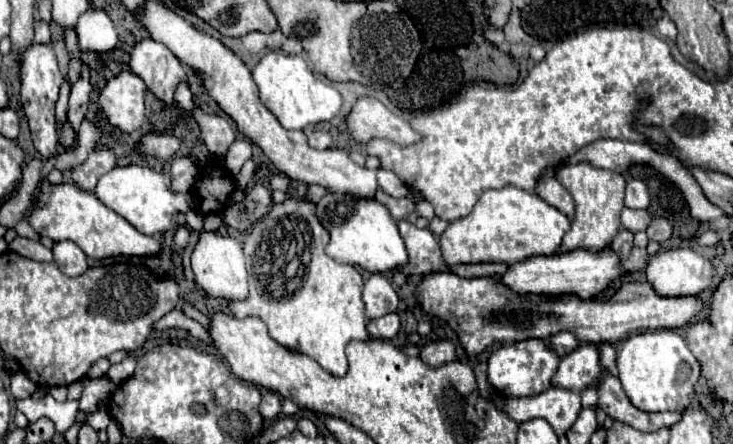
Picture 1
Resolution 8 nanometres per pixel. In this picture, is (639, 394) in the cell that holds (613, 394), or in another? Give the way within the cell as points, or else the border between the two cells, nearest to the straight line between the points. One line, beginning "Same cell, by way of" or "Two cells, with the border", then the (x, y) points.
Two cells, with the border (618, 377), (624, 392), (626, 392), (626, 396), (628, 396), (630, 402), (636, 408), (649, 413), (683, 411)

